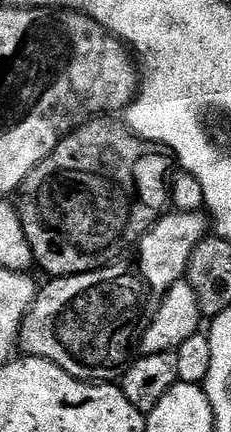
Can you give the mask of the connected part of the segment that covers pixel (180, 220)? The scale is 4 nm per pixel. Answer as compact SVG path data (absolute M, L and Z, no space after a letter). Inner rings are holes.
M169 211L161 220L141 238L141 270L137 278L125 277L121 285L125 289L134 289L141 297L164 297L168 289L186 276L189 268L189 260L195 251L195 247L204 241L207 236L205 221L200 212Z

